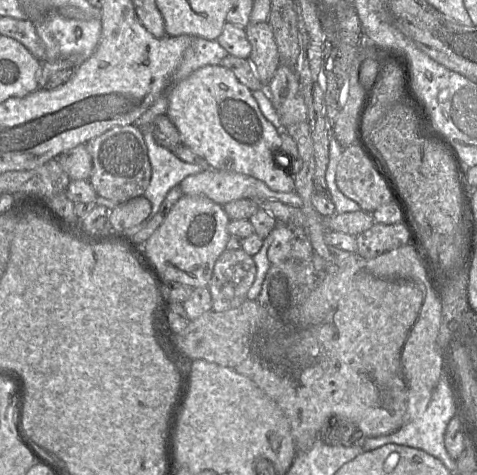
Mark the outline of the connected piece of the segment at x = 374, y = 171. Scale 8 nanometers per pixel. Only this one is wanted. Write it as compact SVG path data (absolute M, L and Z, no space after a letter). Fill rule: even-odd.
M363 145L343 147L336 168L336 184L366 212L373 213L392 201L397 205L385 177Z

